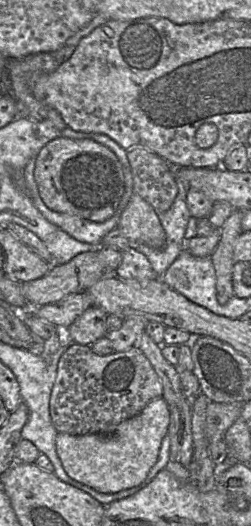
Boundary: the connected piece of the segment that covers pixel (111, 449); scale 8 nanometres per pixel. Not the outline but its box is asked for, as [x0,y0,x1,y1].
[56,398,169,493]

